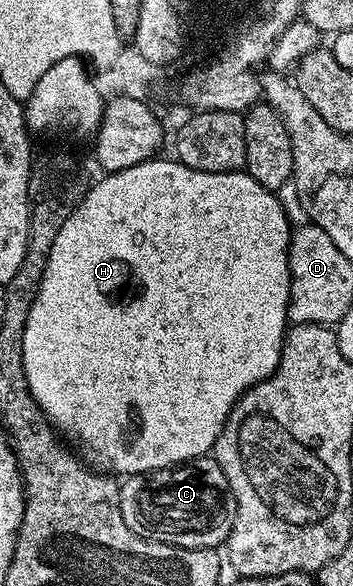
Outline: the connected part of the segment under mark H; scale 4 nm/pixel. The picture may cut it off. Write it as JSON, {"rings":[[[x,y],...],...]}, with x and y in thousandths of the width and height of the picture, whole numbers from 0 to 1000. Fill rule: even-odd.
{"rings":[[[445,266],[354,290],[297,295],[283,300],[295,304],[241,323],[238,340],[198,369],[187,369],[187,382],[164,389],[164,404],[153,410],[153,423],[142,423],[130,464],[119,464],[62,580],[68,647],[139,720],[184,749],[207,747],[249,766],[263,797],[295,797],[340,812],[456,802],[501,795],[507,788],[535,788],[541,782],[581,780],[609,763],[669,684],[711,659],[754,648],[782,633],[805,592],[805,572],[822,556],[816,514],[827,503],[827,473],[816,418],[833,386],[816,381],[816,365],[782,340],[790,336],[742,321],[742,314],[700,294],[572,294],[479,270]]]}

